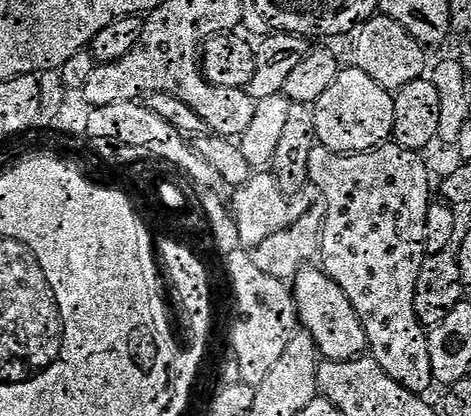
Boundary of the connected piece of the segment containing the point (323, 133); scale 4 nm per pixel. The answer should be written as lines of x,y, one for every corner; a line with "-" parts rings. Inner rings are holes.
355,67
341,68
339,75
326,87
326,95
322,95
315,103
316,139
319,144
326,146
335,153
369,153
377,149
391,138
394,127
394,97
389,90
384,89
366,71

